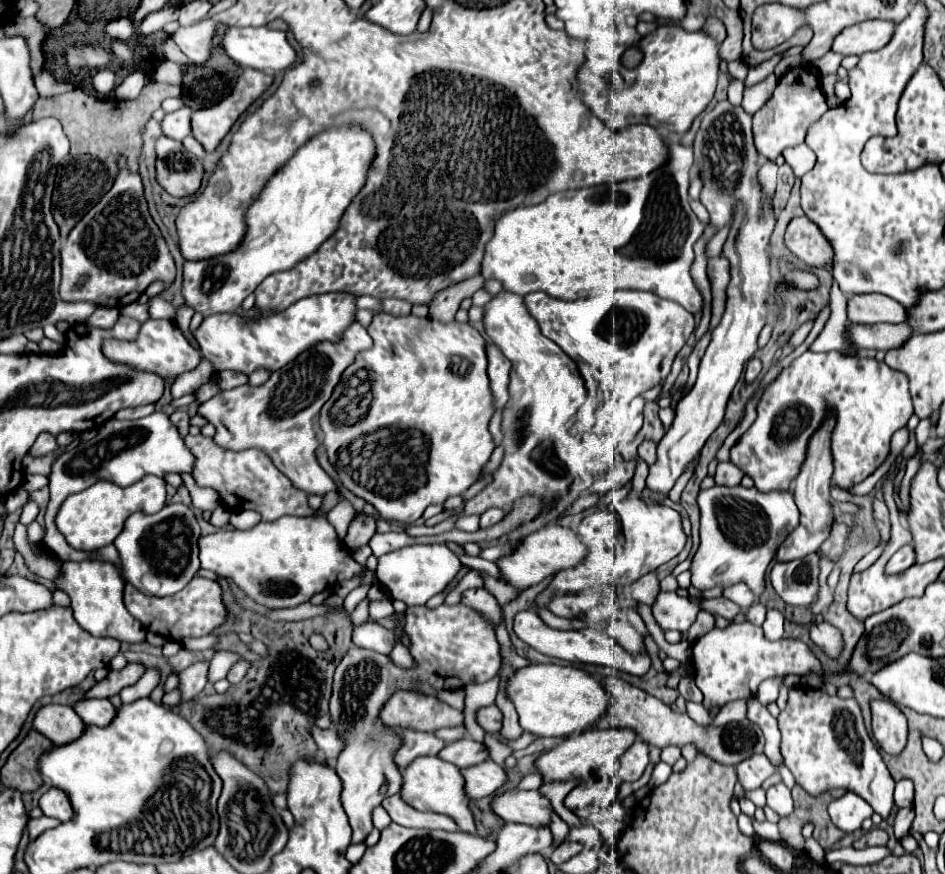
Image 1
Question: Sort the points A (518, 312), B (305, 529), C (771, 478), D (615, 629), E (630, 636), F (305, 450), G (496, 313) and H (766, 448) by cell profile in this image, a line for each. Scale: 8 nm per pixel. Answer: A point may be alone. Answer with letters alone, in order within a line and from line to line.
A G
B
C H
D E
F

